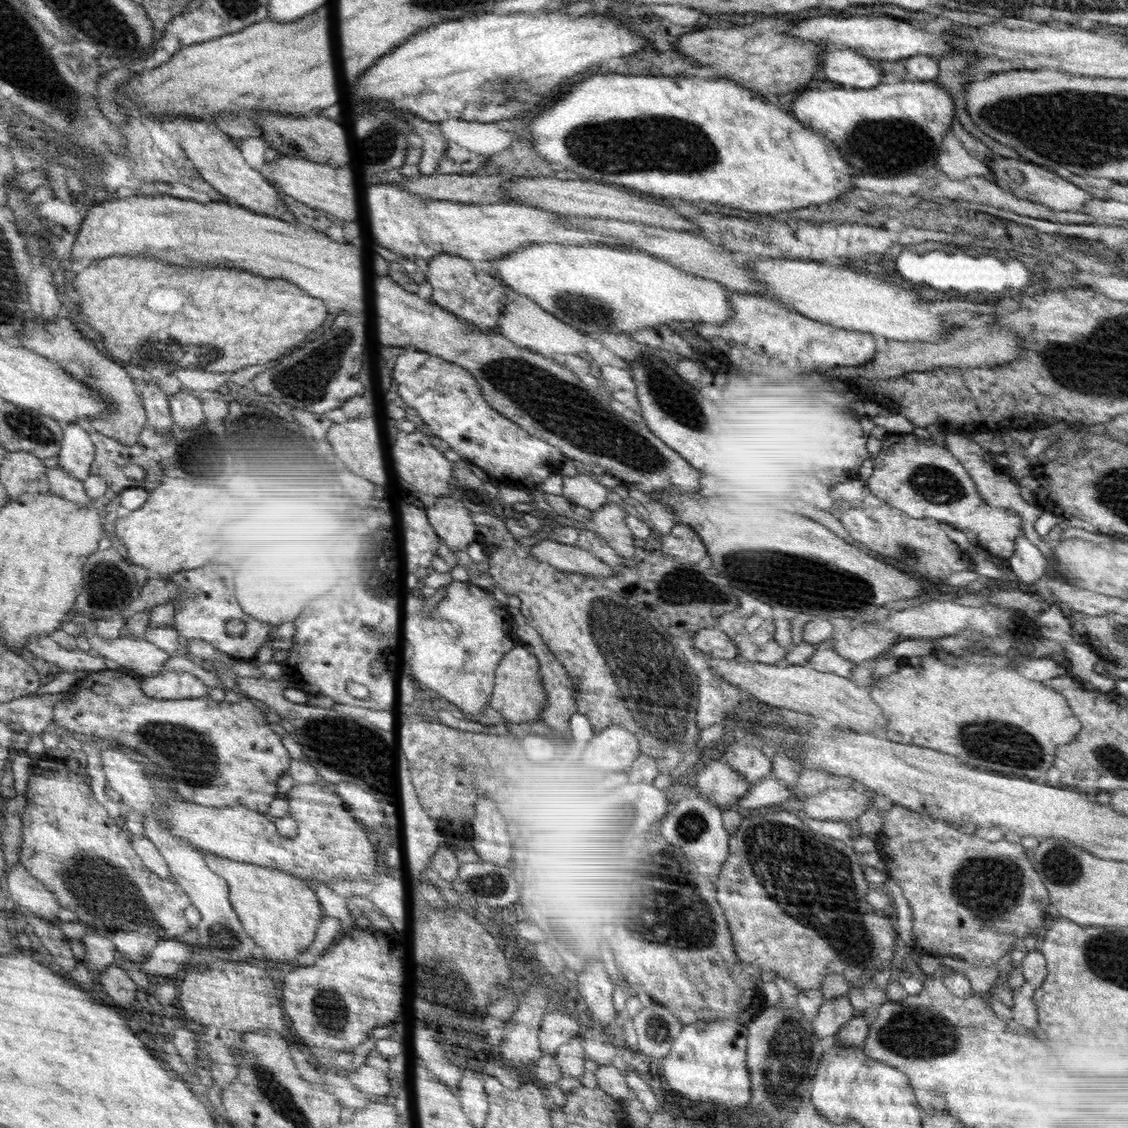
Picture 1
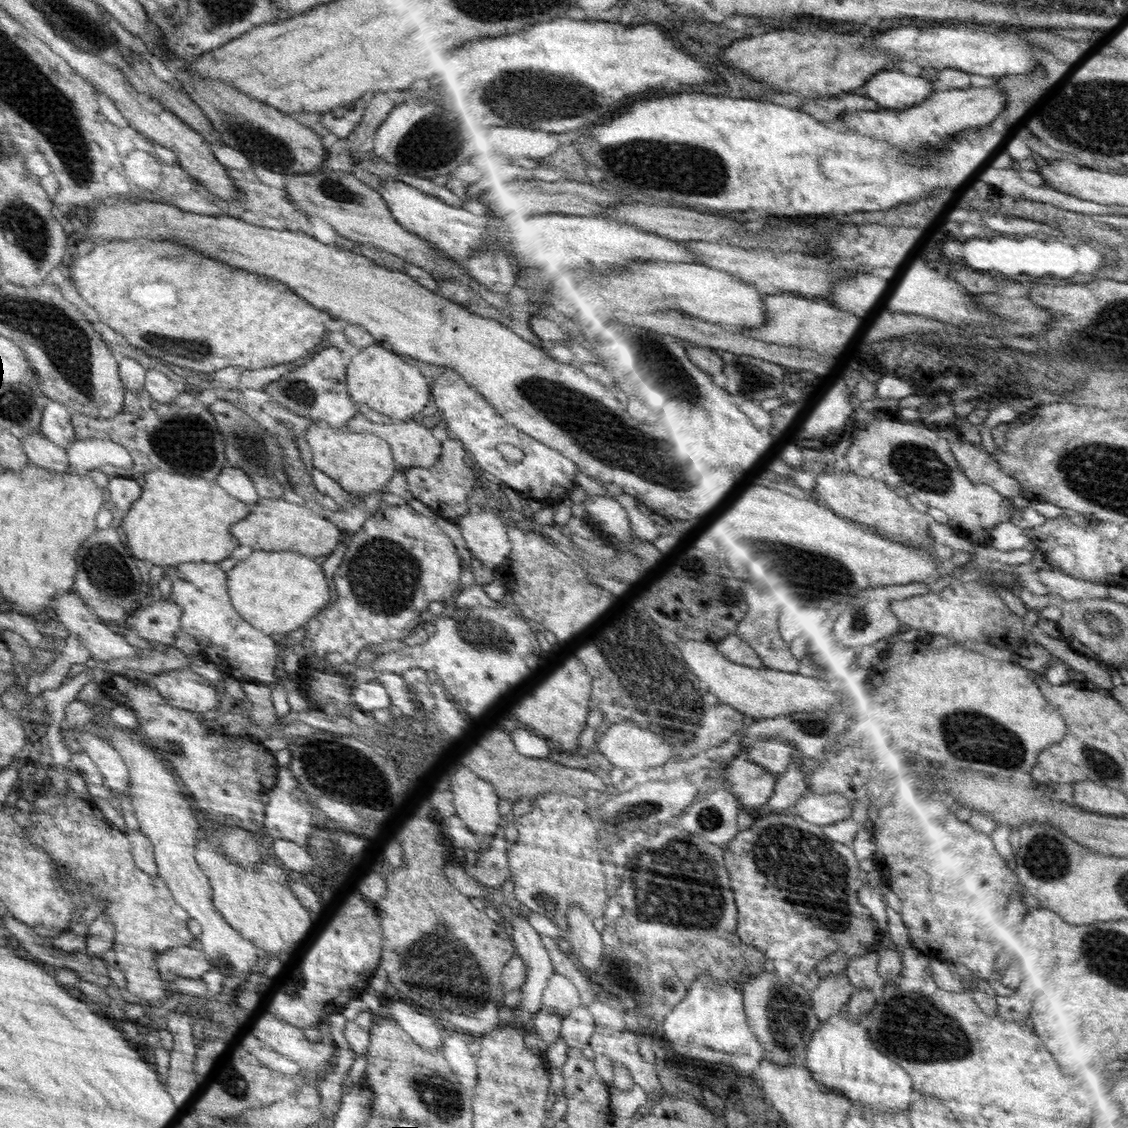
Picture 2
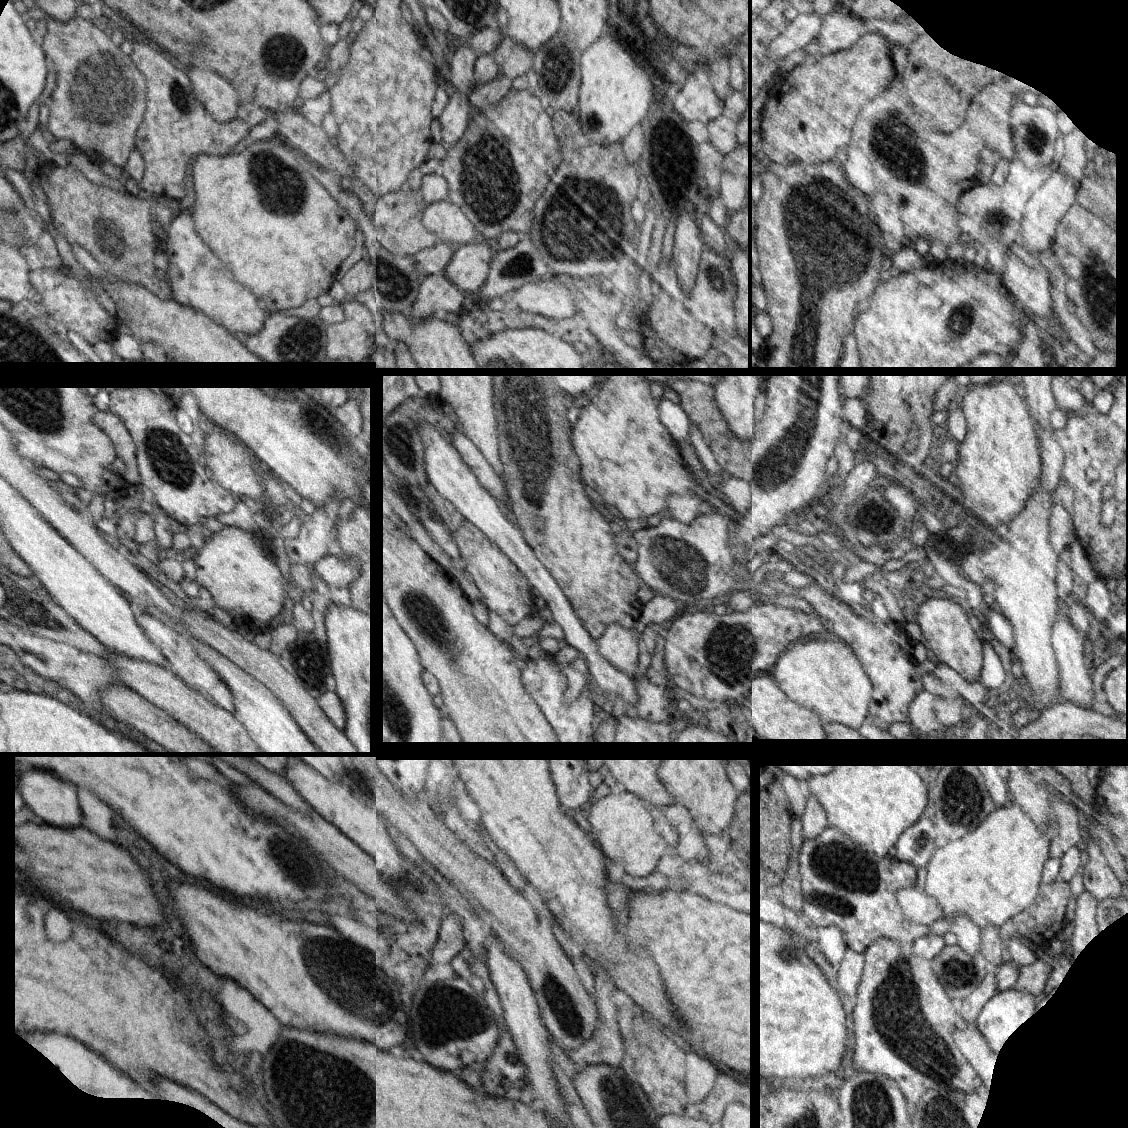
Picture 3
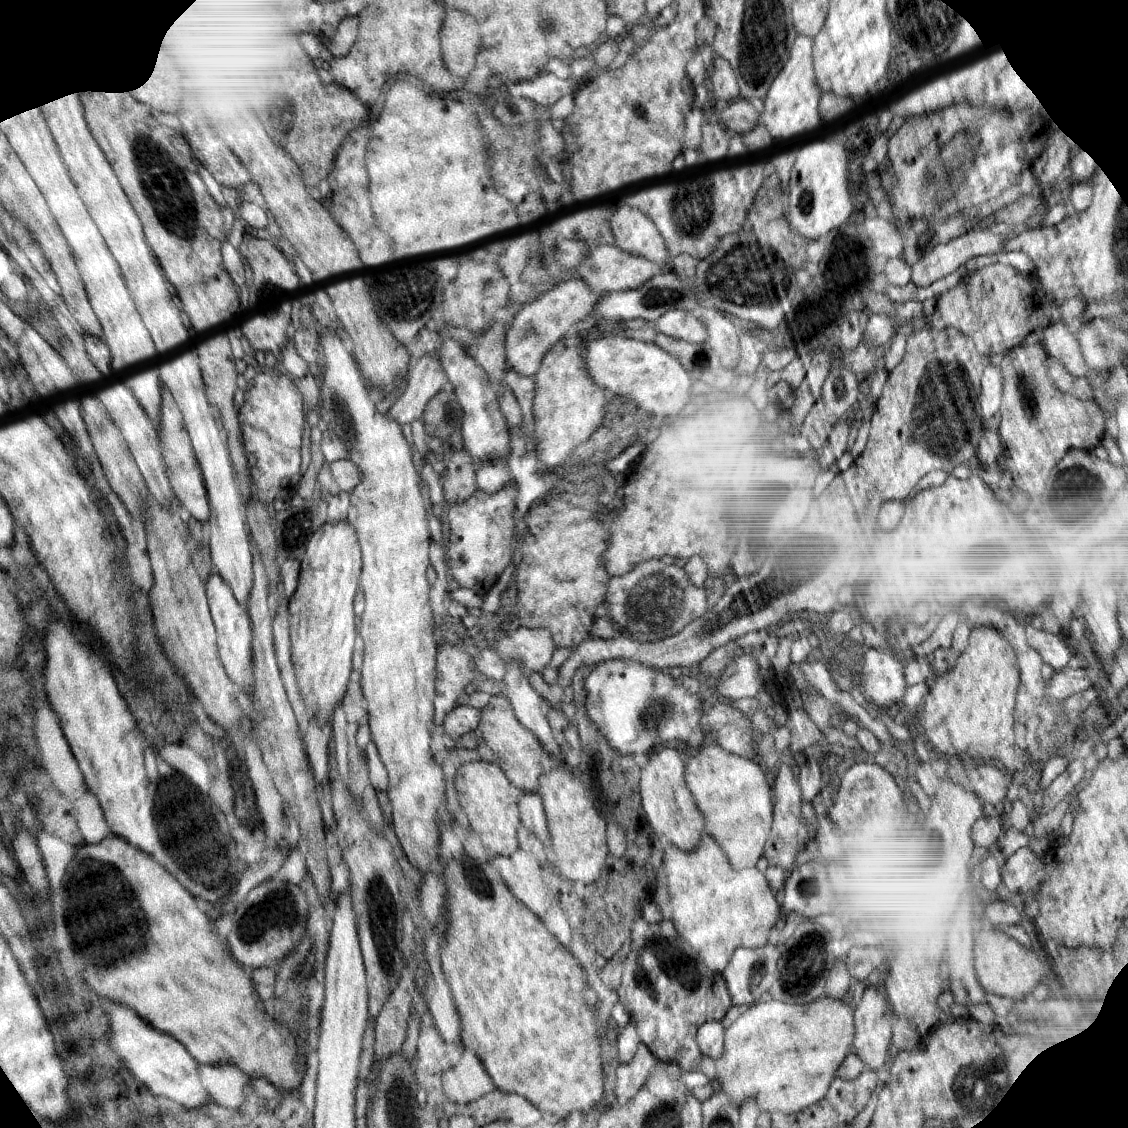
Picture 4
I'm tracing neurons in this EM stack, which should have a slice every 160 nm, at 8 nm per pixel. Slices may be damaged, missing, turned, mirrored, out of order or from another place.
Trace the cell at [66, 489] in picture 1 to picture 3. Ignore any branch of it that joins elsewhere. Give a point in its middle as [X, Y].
[968, 933]

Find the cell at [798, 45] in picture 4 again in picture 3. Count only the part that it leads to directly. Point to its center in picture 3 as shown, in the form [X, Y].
[525, 10]

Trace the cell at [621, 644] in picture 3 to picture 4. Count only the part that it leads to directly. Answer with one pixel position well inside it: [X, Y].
[528, 646]

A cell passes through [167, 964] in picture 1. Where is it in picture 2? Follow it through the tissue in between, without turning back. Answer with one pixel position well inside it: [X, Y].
[190, 961]

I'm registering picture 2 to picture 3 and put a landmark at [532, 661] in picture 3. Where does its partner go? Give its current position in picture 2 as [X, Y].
[556, 469]

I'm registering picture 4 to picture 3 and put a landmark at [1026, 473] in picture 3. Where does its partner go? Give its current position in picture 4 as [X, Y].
[1002, 708]

